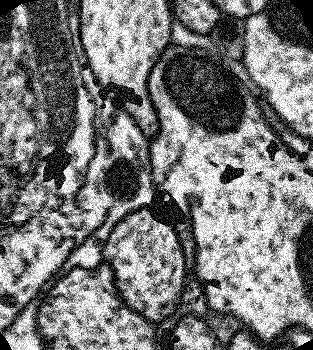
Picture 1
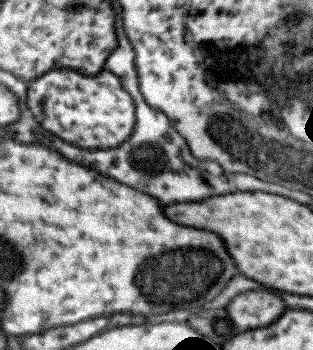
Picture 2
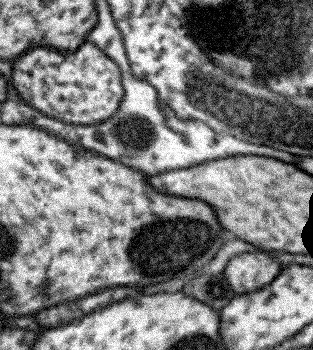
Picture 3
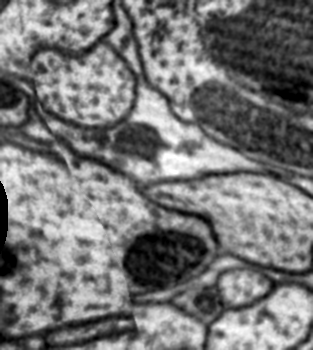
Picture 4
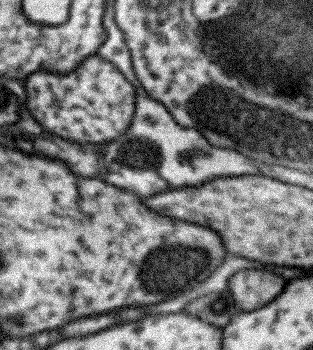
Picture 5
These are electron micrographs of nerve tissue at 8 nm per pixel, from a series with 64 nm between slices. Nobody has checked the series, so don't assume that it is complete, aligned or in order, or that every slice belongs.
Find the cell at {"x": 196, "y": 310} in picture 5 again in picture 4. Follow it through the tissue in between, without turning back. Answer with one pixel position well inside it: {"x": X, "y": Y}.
{"x": 205, "y": 305}

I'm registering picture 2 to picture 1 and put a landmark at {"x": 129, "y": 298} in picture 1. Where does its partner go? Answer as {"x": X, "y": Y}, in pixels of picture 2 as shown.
{"x": 66, "y": 74}

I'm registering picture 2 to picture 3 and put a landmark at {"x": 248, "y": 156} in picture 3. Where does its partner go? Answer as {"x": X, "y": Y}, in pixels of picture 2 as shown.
{"x": 254, "y": 193}

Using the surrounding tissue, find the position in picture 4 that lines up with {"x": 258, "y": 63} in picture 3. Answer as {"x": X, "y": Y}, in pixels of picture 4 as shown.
{"x": 273, "y": 81}

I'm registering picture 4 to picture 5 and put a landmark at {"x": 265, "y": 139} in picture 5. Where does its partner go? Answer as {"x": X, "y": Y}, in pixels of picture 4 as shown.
{"x": 261, "y": 138}

